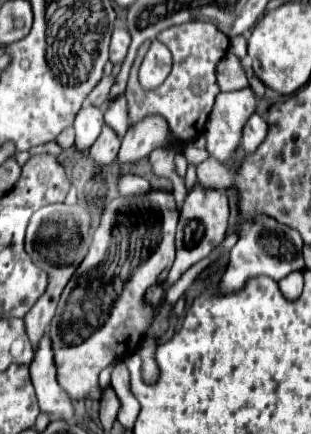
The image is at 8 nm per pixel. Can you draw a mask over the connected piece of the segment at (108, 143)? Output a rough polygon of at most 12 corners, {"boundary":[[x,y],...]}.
{"boundary":[[104,125],[90,149],[98,167],[116,159],[120,137]]}

